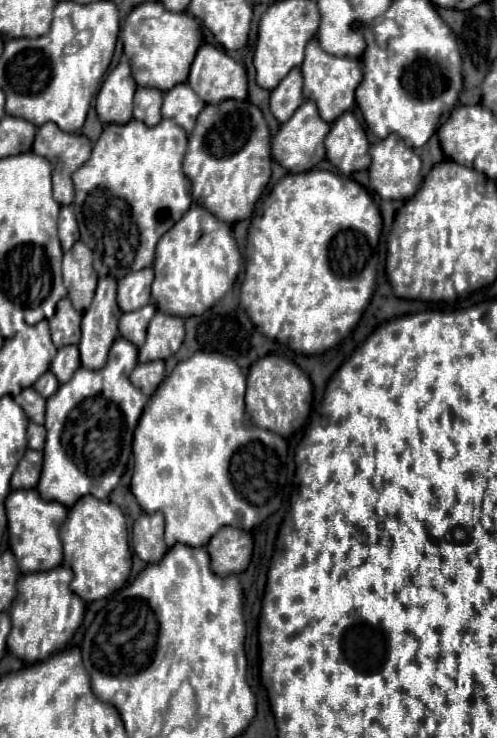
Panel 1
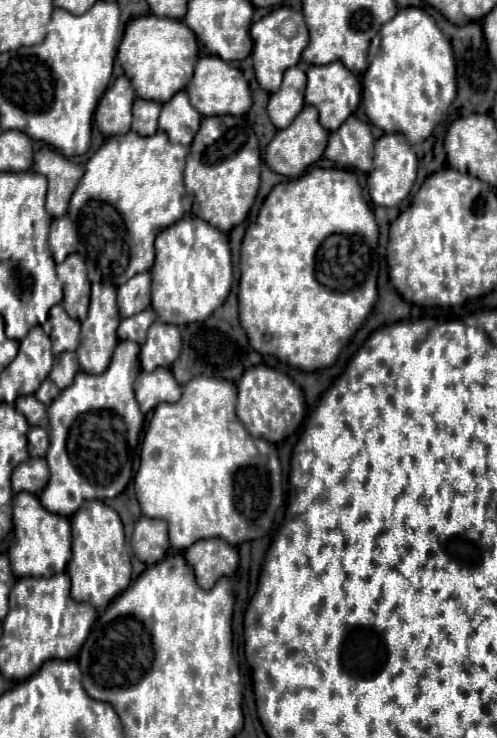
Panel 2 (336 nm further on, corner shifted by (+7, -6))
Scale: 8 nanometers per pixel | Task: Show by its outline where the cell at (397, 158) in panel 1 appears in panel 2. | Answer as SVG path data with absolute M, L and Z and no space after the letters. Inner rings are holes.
M400 133L382 135L374 147L374 171L368 175L368 189L372 201L382 207L398 207L412 191L412 185L416 181L416 169L418 161L406 137Z

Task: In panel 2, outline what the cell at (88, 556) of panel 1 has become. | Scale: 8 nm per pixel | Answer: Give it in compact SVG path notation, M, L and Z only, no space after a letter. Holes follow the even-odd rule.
M84 501L80 511L72 515L72 559L66 567L66 573L72 579L70 595L74 601L84 601L96 609L104 609L130 585L132 563L124 547L124 527L118 513L102 501Z

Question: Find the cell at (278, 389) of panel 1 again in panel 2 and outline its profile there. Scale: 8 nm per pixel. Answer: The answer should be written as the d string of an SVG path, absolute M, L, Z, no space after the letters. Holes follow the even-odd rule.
M256 365L244 371L237 388L236 414L252 435L278 444L302 425L306 416L303 392L287 374L268 365Z

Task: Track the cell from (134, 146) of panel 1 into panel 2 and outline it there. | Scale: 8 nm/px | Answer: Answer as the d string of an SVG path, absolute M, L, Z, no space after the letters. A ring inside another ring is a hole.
M128 131L128 135L114 135L106 139L106 143L86 163L86 173L70 199L68 217L78 225L80 241L86 247L88 259L94 261L104 281L120 287L132 275L148 271L152 267L156 235L184 215L182 197L186 189L182 173L186 155L188 149L184 145L172 143L168 135L164 135L164 131L158 131L152 137L142 137L134 131Z

